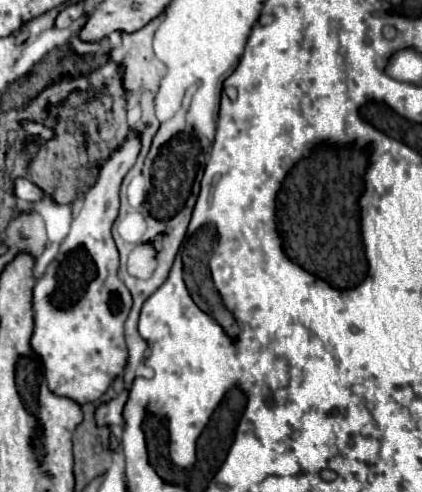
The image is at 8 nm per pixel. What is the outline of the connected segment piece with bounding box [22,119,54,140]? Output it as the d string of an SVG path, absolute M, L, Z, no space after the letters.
M32 120L22 121L22 127L30 133L30 135L35 135L42 137L44 135L44 140L49 140L54 136L52 128L46 127L45 125L40 125L40 123L34 123Z

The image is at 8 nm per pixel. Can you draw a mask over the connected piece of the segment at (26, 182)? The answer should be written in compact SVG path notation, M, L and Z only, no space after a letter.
M18 177L14 179L14 197L16 199L26 199L26 201L34 201L34 199L44 199L46 193L42 193L30 179Z

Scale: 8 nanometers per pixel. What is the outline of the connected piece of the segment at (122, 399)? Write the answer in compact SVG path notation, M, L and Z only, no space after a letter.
M124 389L116 399L100 405L96 409L98 425L122 425L124 423L124 405L128 399L128 389Z

